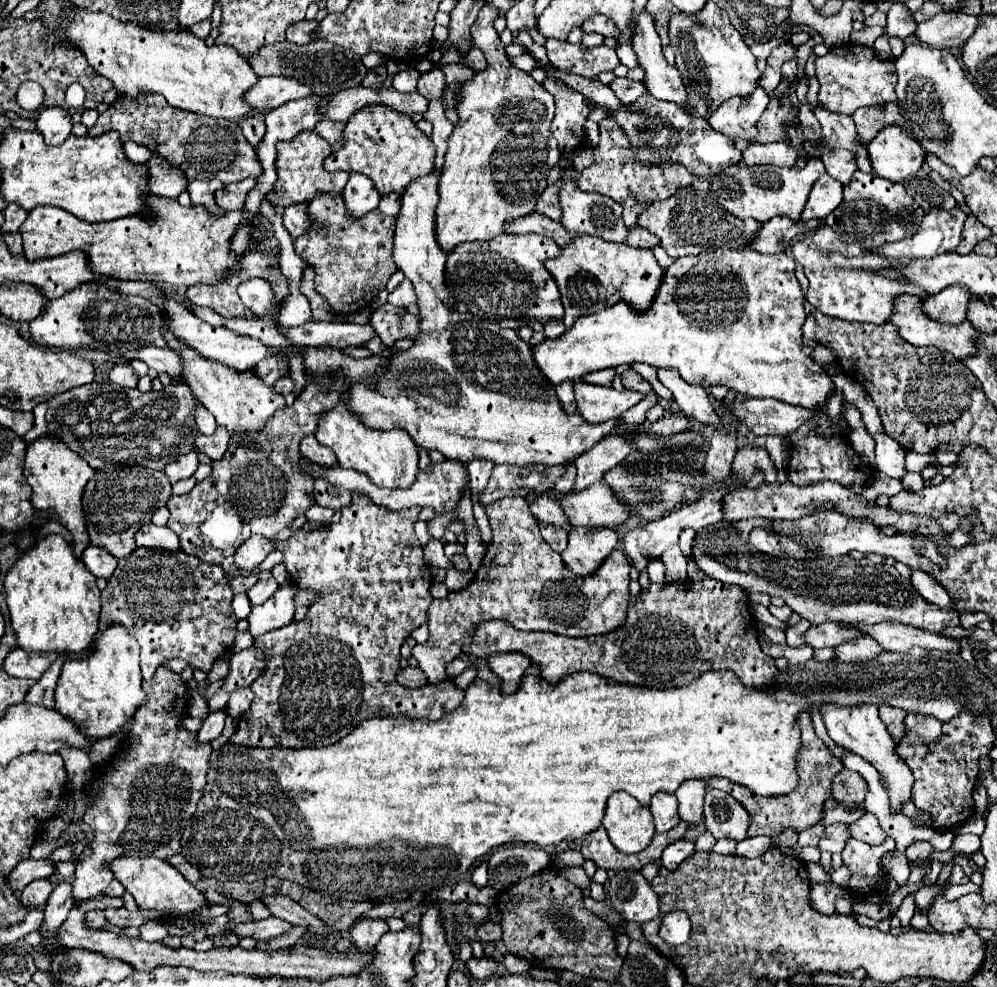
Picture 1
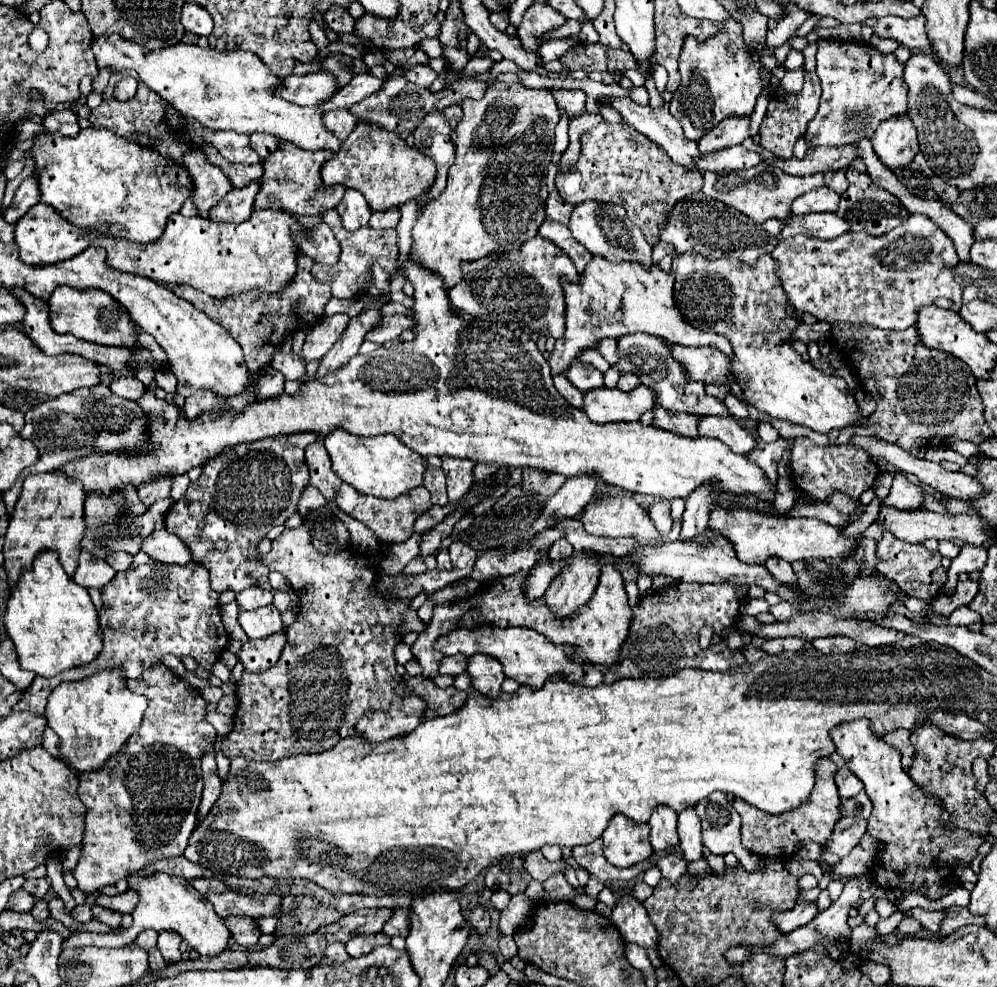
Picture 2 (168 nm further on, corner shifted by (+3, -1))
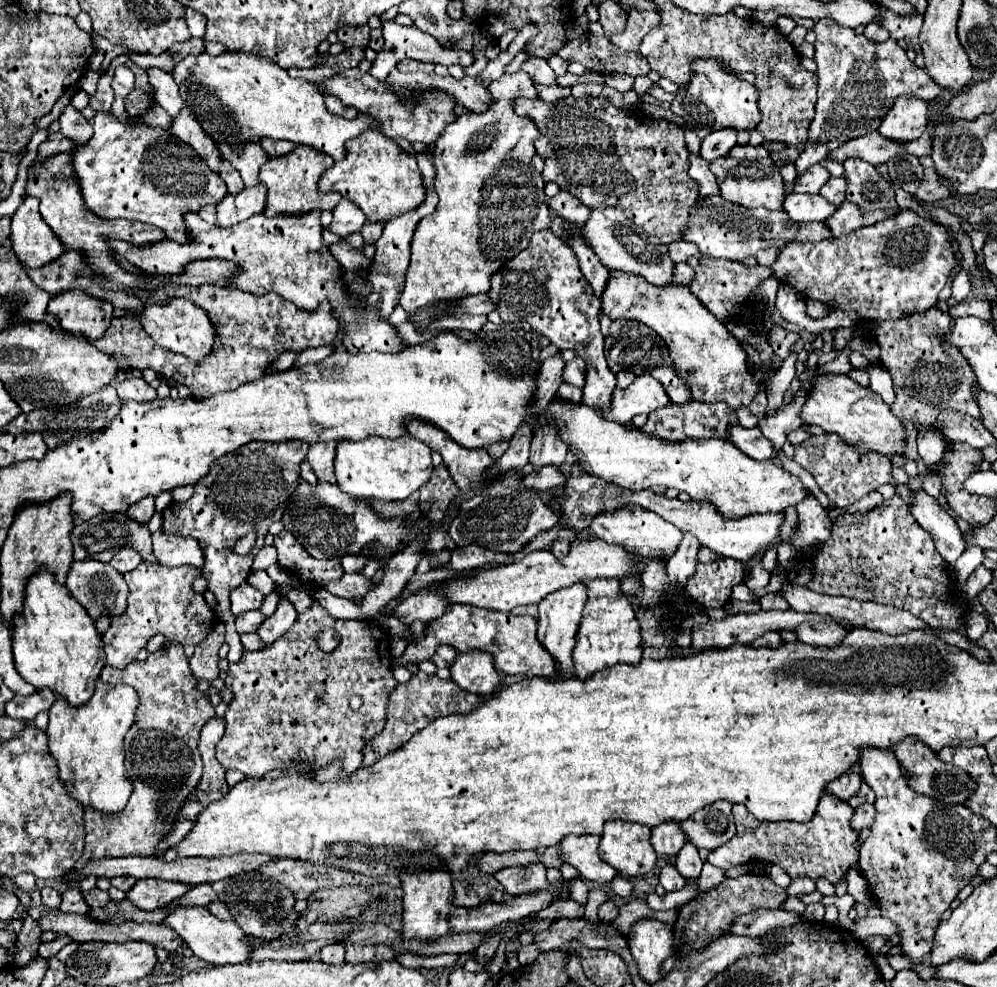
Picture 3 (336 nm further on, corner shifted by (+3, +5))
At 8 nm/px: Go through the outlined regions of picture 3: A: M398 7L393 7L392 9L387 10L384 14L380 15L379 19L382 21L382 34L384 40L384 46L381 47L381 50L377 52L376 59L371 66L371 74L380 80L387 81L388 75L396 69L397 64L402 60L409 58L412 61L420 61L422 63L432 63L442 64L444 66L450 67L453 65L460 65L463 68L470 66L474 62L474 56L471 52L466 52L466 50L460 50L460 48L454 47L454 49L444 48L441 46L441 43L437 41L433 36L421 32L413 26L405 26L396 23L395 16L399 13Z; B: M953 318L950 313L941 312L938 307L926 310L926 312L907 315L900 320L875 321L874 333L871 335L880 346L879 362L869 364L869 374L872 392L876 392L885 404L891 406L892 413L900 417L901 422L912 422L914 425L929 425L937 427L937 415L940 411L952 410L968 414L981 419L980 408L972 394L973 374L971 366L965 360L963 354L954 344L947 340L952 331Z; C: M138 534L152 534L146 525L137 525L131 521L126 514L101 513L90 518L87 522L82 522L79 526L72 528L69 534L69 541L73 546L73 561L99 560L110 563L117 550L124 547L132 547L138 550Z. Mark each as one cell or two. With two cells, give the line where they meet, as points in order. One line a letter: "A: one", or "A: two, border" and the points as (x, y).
A: one
B: two, border (878, 363), (888, 371), (893, 383), (895, 395), (891, 405)
C: one

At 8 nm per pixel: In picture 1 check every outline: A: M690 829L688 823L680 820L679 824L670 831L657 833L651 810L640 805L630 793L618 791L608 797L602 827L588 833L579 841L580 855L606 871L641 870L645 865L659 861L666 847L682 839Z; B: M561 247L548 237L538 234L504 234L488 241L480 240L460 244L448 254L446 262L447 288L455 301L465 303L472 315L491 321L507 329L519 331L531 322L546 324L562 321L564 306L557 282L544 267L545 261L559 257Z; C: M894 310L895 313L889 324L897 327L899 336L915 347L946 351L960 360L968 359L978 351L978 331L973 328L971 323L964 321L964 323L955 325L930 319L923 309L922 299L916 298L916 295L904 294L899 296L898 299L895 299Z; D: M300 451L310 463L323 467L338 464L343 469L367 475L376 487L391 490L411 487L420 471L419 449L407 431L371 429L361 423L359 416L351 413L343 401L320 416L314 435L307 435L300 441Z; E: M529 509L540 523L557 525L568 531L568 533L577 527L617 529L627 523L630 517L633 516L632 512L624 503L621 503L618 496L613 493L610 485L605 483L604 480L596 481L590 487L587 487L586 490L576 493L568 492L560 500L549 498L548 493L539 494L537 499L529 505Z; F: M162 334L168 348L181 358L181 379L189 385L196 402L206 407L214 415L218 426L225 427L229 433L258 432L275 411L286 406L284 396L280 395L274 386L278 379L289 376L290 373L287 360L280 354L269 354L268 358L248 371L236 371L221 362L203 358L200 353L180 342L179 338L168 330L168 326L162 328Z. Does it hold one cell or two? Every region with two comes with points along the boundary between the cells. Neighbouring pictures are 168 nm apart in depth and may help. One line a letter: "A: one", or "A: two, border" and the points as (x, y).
A: two, border (602, 825), (611, 844), (617, 850), (627, 854), (638, 852), (646, 847), (655, 831)
B: one
C: one
D: two, border (314, 435), (321, 444), (332, 450), (337, 463)
E: two, border (560, 500), (559, 506), (570, 524), (574, 527)
F: two, border (254, 367), (255, 372), (265, 382), (273, 384)

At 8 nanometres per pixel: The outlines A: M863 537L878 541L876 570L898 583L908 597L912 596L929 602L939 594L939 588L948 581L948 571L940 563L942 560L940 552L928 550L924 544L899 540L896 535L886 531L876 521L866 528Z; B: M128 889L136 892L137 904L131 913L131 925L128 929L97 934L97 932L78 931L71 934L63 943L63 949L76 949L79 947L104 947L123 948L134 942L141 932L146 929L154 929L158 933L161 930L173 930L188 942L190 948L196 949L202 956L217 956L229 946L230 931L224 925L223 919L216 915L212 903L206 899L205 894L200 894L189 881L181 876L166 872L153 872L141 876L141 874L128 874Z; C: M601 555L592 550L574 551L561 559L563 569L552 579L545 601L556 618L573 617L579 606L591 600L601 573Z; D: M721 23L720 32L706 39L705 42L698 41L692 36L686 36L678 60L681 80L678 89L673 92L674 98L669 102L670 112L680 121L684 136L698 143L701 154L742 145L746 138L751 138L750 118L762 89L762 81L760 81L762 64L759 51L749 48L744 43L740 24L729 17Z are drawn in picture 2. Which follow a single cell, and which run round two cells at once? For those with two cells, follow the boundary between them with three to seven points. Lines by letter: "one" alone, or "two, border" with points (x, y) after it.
A: one
B: one
C: one
D: two, border (750, 116), (727, 115), (697, 142)

